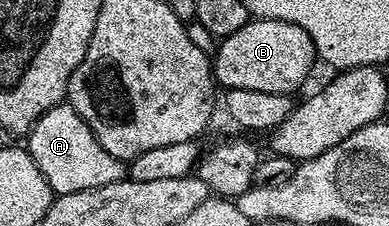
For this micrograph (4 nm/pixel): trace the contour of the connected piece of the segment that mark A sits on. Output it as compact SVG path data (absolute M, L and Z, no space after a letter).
M67 103L55 105L36 120L34 127L26 134L28 154L38 163L38 171L50 183L53 194L86 191L90 187L102 187L106 183L125 180L125 162L118 160L90 131L90 127Z

